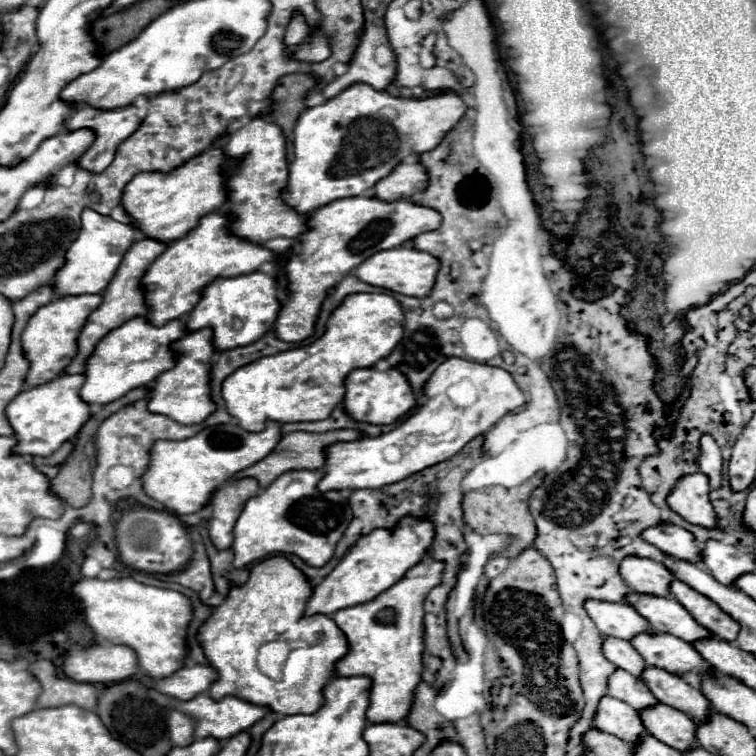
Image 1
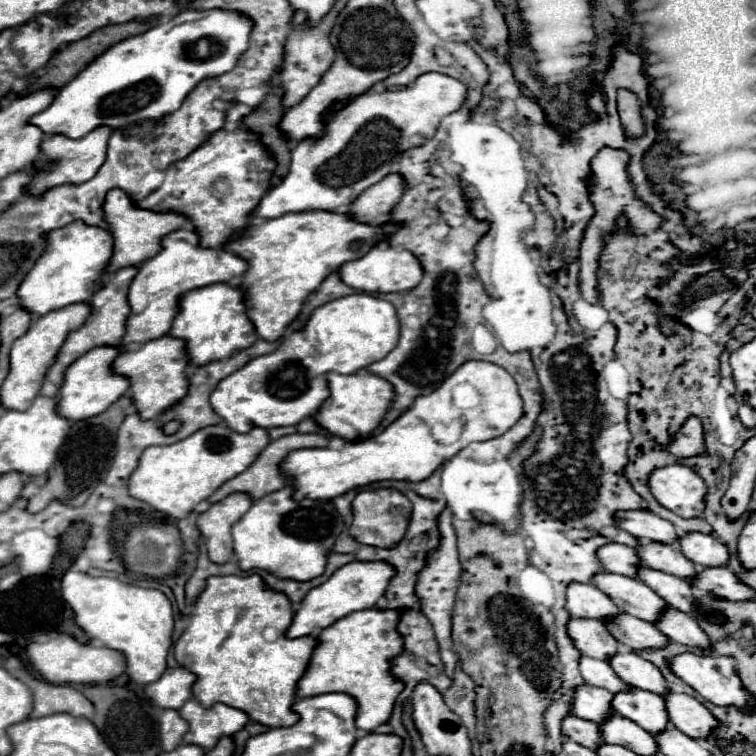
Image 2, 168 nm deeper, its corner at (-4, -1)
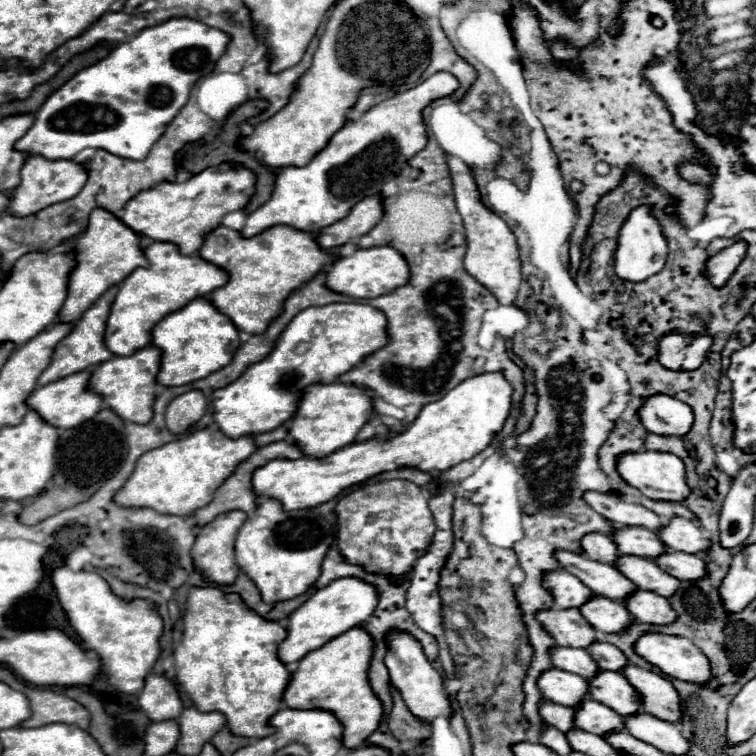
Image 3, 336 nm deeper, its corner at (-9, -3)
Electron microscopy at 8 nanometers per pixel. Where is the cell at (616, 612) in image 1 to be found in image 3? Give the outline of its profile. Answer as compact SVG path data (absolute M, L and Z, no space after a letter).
M562 568L544 572L542 586L552 594L556 608L578 608L580 604L584 604L584 600L588 600L588 596L594 594L588 592L588 588L584 588L584 584L576 580L576 576L564 572Z

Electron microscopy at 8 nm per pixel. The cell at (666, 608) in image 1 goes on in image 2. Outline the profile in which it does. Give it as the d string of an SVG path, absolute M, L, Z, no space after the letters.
M597 574L593 584L603 590L623 612L645 622L657 622L671 606L659 598L647 584L619 574Z

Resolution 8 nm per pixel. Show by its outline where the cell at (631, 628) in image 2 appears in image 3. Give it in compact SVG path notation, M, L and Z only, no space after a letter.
M594 594L592 598L588 598L580 606L580 612L596 630L606 632L606 634L620 632L632 622L624 604L620 604L618 600L600 596L600 594Z

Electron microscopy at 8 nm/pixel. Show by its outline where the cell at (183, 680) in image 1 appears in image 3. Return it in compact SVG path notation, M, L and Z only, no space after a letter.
M148 674L144 688L138 694L138 706L148 714L152 722L176 720L182 712L182 700L178 690L164 674Z

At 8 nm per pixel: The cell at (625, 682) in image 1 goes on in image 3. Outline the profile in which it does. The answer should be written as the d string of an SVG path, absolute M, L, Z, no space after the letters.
M556 646L550 650L550 660L556 668L574 672L574 674L582 676L584 680L588 680L588 676L592 676L592 672L596 672L596 664L592 664L592 660L588 660L588 652L584 652L584 648Z

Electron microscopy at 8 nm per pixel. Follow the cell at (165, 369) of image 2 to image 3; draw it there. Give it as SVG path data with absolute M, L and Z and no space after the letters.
M146 346L130 356L112 356L92 368L88 388L102 396L104 404L122 420L134 424L148 424L152 420L152 404L156 390L156 372L160 370L160 350Z

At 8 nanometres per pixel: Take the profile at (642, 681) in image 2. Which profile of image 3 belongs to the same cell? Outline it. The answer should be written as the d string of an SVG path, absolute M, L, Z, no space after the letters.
M592 642L588 646L588 654L604 670L618 672L620 668L624 668L624 664L628 664L628 658L616 646L612 646L608 642Z

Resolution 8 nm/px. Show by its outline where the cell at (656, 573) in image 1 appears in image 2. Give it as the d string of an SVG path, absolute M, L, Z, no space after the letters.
M607 544L599 550L597 556L607 572L621 574L627 578L639 578L639 568L643 568L637 550L623 544Z

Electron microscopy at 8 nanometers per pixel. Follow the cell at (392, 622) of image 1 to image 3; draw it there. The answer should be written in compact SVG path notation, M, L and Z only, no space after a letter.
M352 628L336 636L336 640L330 640L324 648L300 660L284 690L286 706L292 710L332 712L342 724L342 744L346 748L358 748L382 720L382 702L372 692L368 680L364 680L368 660L372 660L372 648L368 648L368 636L364 636L362 628Z

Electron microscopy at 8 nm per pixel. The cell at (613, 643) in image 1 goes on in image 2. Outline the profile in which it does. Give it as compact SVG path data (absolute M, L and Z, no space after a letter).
M573 618L569 622L569 634L575 640L575 646L583 652L583 656L611 660L615 654L621 652L621 642L601 622Z

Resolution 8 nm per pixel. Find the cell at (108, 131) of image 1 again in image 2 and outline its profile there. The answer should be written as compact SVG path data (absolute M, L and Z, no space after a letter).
M97 126L93 132L89 132L87 136L79 138L79 140L71 140L67 138L65 134L47 134L41 142L41 152L45 156L45 162L57 162L53 168L45 170L45 172L39 172L35 174L35 178L31 180L29 184L29 190L31 194L43 194L45 190L53 188L53 186L59 186L59 184L65 184L65 182L73 182L73 184L83 184L87 180L91 180L99 168L103 166L105 158L107 158L107 142L113 134L113 128L111 126Z

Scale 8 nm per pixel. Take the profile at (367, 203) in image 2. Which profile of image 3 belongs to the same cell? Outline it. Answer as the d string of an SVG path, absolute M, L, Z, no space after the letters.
M368 196L368 200L362 200L360 204L356 204L356 208L352 208L352 212L344 220L338 220L336 224L320 230L316 234L316 242L324 250L338 248L348 242L358 244L360 236L370 232L380 222L380 216L382 216L380 200L374 196Z

